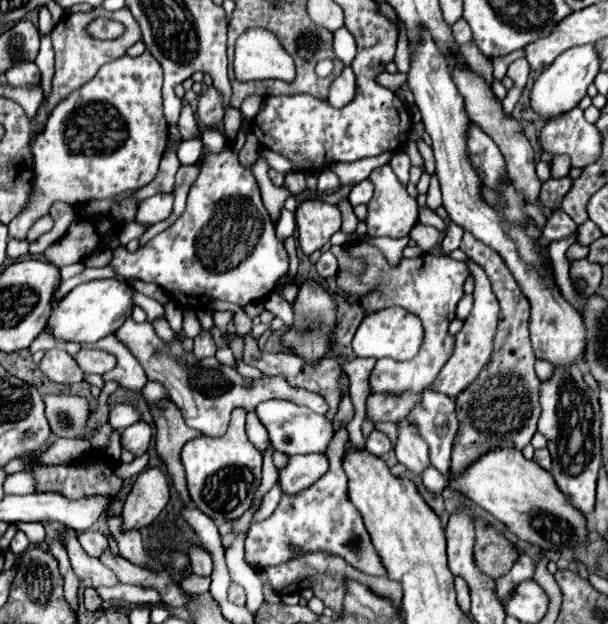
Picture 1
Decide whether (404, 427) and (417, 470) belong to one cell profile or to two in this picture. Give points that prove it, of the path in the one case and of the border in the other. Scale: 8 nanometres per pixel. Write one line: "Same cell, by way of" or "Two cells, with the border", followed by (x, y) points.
Same cell, by way of (411, 449)

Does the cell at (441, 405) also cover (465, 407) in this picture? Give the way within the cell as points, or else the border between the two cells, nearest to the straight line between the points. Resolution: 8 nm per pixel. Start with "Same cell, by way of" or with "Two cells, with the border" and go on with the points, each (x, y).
Two cells, with the border (450, 476), (451, 453), (453, 450), (454, 440), (459, 428), (457, 414), (455, 411), (455, 398)

